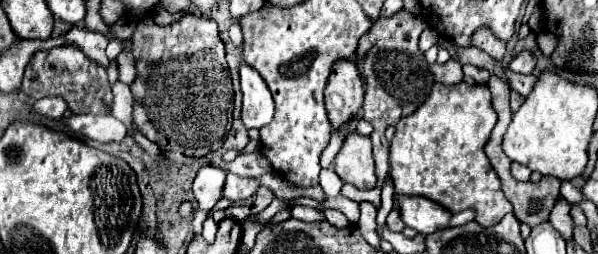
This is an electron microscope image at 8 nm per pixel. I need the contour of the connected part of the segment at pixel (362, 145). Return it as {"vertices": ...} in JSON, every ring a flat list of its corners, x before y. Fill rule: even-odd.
{"vertices":[[356,132,348,134,344,146,336,154,334,172,360,190,372,190,376,186,376,166,370,138]]}

